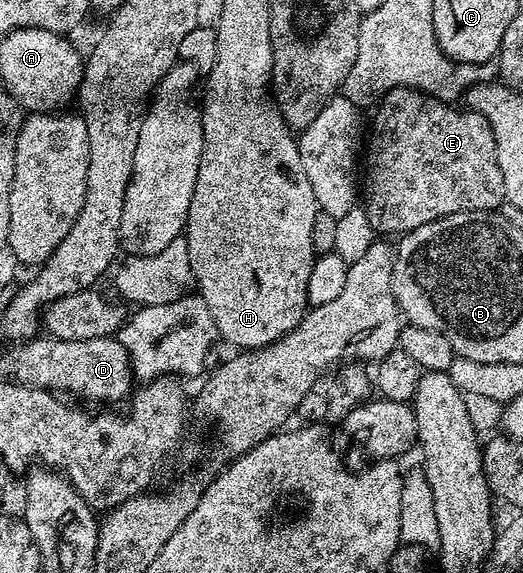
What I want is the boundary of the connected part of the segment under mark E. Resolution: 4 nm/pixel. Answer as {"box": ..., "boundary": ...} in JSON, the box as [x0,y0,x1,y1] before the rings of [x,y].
{"box":[361,88,507,235],"boundary":[[[410,88],[391,90],[378,103],[374,111],[375,131],[371,134],[371,143],[365,146],[367,175],[361,178],[361,209],[366,212],[376,235],[407,234],[454,214],[475,216],[478,210],[495,210],[504,205],[507,193],[497,160],[493,128],[478,114],[462,114],[451,106],[454,105]]]}

